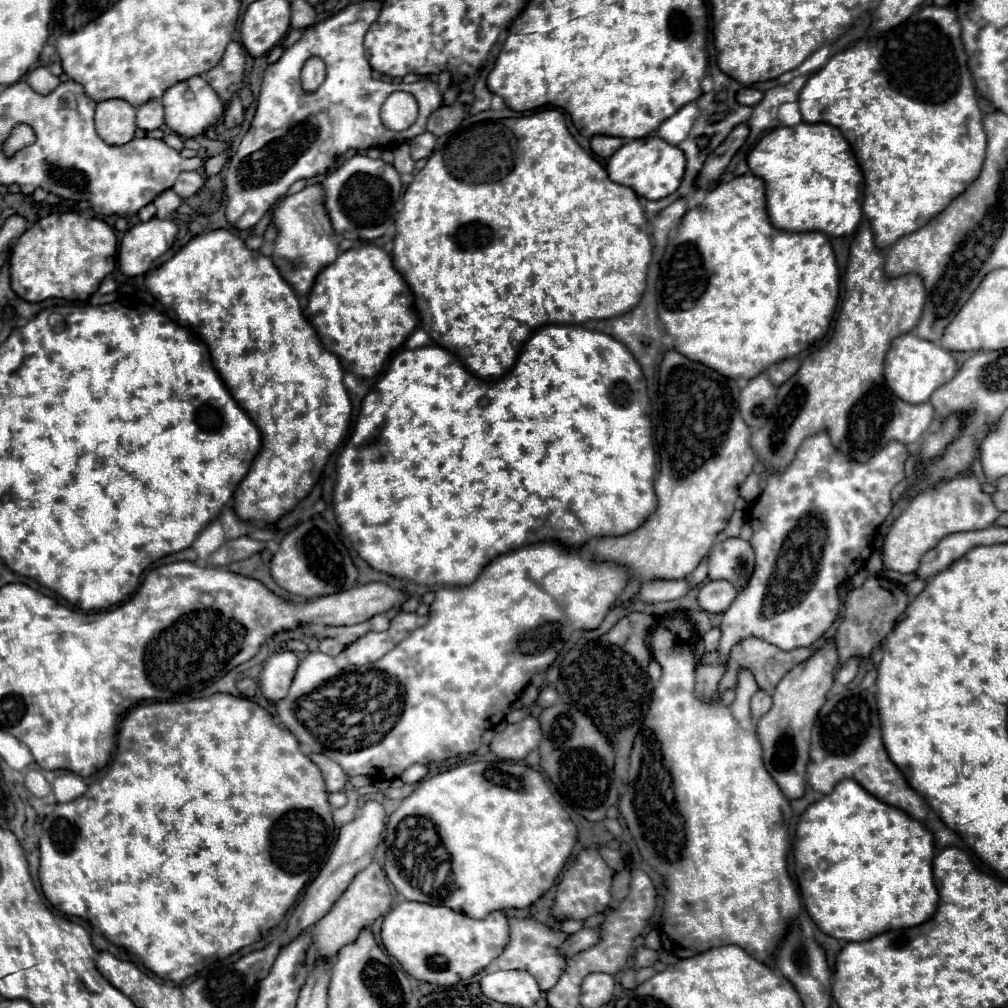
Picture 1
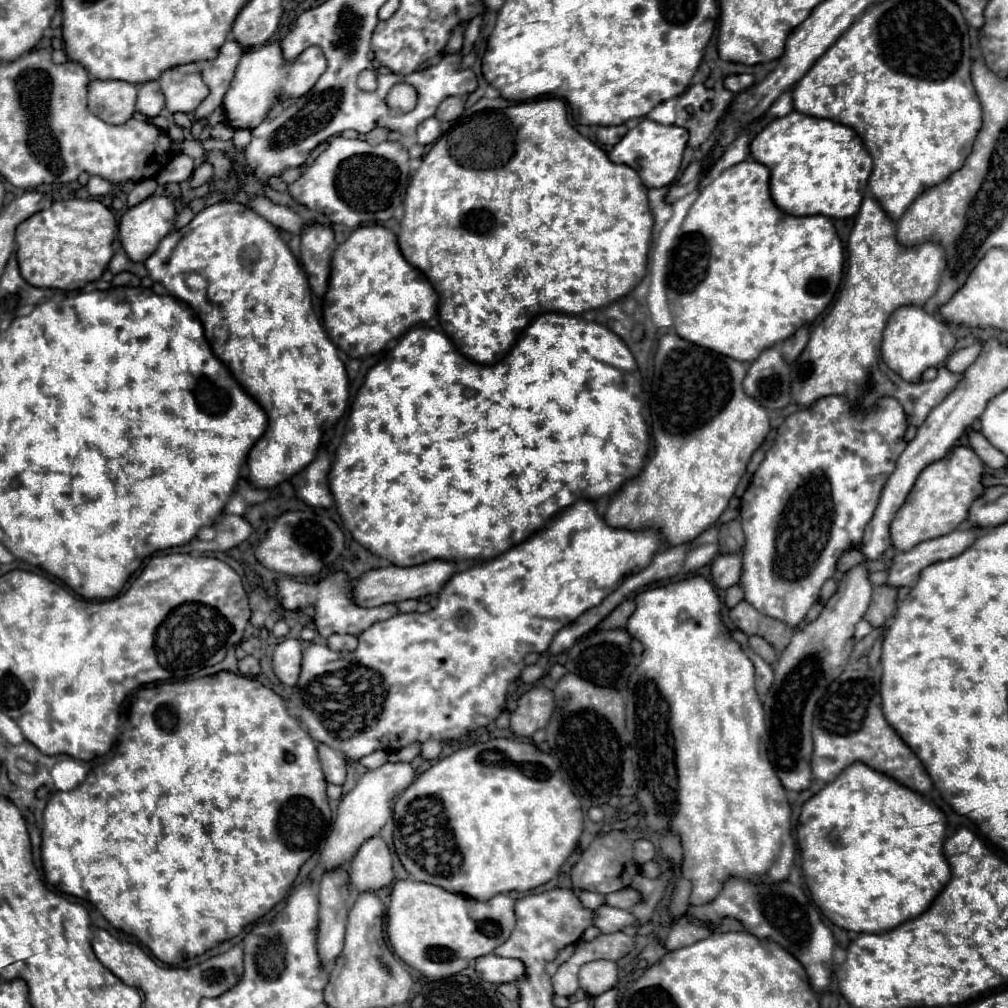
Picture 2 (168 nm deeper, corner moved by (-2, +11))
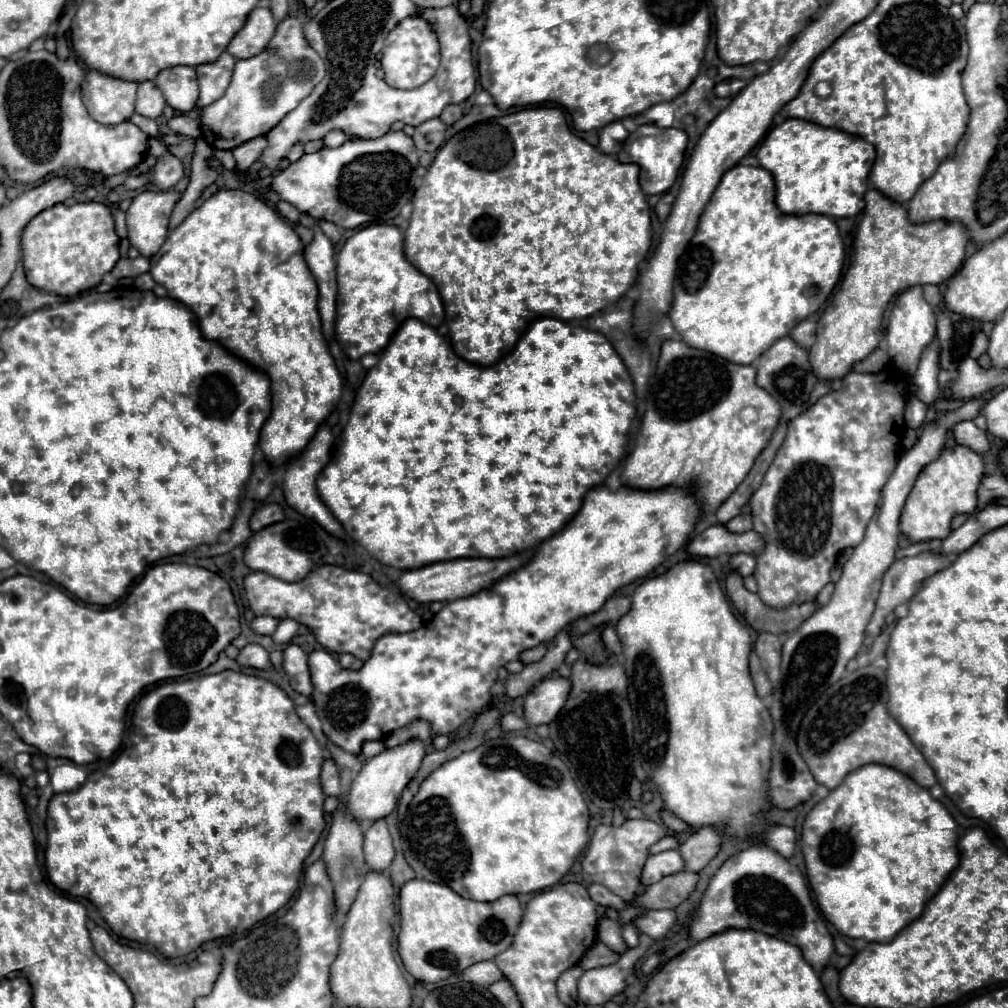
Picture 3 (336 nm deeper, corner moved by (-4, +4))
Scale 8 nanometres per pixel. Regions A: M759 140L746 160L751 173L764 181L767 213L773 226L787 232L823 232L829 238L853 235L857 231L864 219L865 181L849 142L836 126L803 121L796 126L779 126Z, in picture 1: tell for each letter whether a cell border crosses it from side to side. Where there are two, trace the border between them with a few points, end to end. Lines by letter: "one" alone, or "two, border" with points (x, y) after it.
A: one

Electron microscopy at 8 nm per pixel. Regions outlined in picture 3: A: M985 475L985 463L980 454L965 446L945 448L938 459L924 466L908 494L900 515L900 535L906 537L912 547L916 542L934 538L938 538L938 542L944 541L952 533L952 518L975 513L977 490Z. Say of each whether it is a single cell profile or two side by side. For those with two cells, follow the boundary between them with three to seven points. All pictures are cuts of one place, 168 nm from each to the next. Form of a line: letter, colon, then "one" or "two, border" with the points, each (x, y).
A: one

